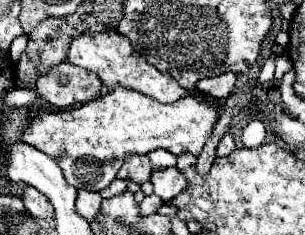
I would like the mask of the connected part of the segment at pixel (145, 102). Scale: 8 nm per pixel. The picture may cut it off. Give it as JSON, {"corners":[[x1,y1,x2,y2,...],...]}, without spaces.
{"corners":[[118,86,80,108,38,114,24,130,22,140,52,156,70,186,98,192,116,178,126,154,150,154,162,148,176,156,184,152,198,156,206,140,212,136,212,126,220,114,222,104,214,108,210,102,194,96,180,98,174,104,160,104,142,92]]}

